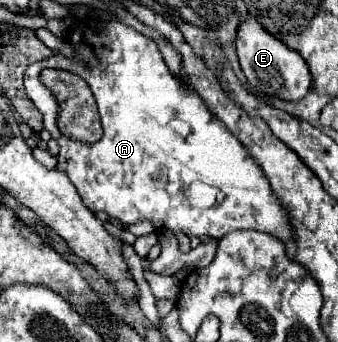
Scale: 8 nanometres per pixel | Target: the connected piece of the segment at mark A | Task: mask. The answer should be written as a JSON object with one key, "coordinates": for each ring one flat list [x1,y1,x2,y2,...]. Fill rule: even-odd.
{"coordinates":[[111,20,101,30,87,24,79,26,79,30,73,30,69,36,69,44,75,58,55,54,53,58,35,62,25,70,25,92,43,112,43,126,61,146,57,170,69,176,91,212,107,212,109,216,127,224,149,220,157,232,167,228,173,234,189,232,193,236,223,238,233,230,261,230,281,238,283,242,291,240,287,214,273,196,267,178,261,174,261,168,249,156,245,146,227,130,227,126,211,116,201,98,197,98,195,90,179,84,151,38,117,20],[43,68,69,70,89,84,103,124,103,138,97,144,75,144,57,130,57,102,39,82,39,72]]}

